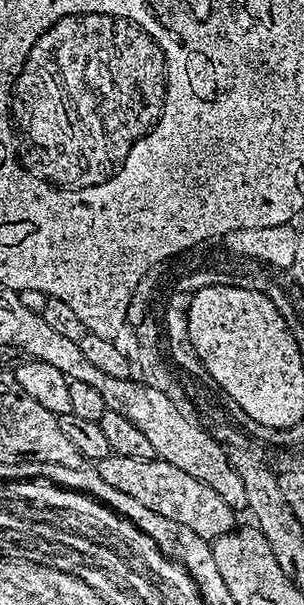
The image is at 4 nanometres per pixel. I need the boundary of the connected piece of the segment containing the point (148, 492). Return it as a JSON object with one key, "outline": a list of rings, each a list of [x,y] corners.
{"outline":[[[110,455],[95,461],[94,469],[106,482],[106,486],[114,486],[114,490],[122,490],[122,494],[130,494],[134,502],[142,502],[146,510],[154,510],[154,514],[162,514],[162,518],[170,518],[170,522],[182,522],[182,526],[190,526],[194,534],[206,541],[237,527],[237,513],[210,486],[195,480],[186,470],[178,470],[170,462],[162,459],[143,460],[142,458],[126,458],[125,456]]]}

